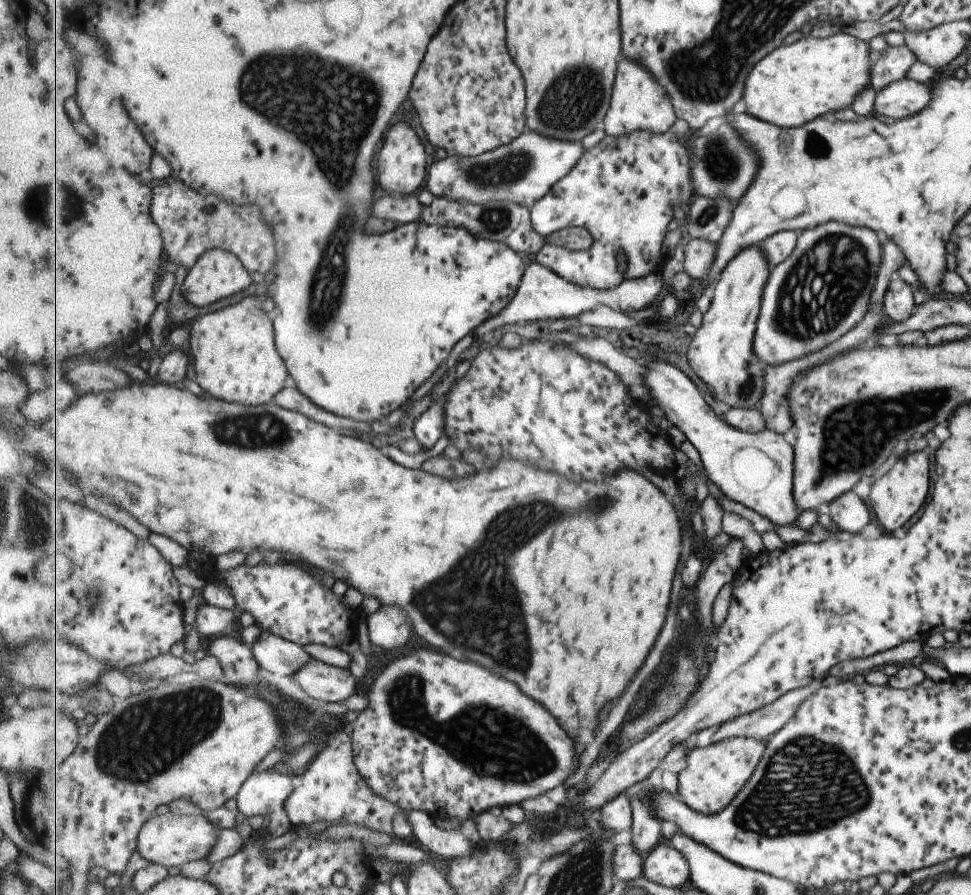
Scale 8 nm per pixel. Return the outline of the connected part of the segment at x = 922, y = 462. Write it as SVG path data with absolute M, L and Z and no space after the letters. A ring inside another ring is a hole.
M913 451L903 454L870 488L867 505L872 507L873 514L879 522L879 527L888 532L901 528L925 502L929 490L929 464L923 451Z

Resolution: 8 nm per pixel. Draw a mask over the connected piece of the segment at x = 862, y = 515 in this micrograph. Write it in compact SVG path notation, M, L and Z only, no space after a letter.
M849 490L836 496L823 509L841 531L854 536L869 522L869 510L855 492Z

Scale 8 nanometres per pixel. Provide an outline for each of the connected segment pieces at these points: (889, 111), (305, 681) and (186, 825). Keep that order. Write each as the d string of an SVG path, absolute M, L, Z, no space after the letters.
M903 79L876 92L872 114L891 120L906 119L924 109L930 101L932 81L919 83L913 79Z
M316 659L304 664L291 677L308 696L331 704L343 702L357 692L357 682L349 669L325 664Z
M168 812L164 815L154 815L141 829L138 838L139 853L151 863L160 864L168 869L171 866L180 867L187 861L201 860L211 854L219 840L218 825L213 824L202 813L183 815L177 812Z

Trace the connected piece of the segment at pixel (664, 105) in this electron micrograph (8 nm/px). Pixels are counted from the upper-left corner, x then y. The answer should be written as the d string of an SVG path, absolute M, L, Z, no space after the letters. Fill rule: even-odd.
M623 56L616 72L612 103L602 126L606 133L616 137L635 131L653 131L663 135L671 130L677 119L678 114L667 89L645 65Z

